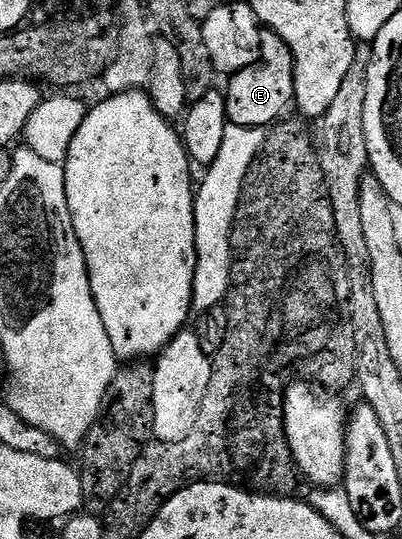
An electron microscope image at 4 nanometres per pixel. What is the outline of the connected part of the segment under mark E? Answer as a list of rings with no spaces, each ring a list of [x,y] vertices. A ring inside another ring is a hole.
[[[264,30],[261,37],[259,59],[249,69],[241,69],[226,80],[227,121],[233,126],[249,123],[255,126],[269,126],[284,118],[283,115],[295,101],[295,62],[289,45],[281,41],[272,31]]]

